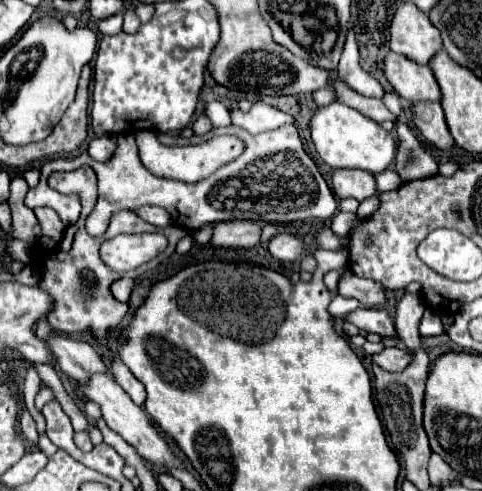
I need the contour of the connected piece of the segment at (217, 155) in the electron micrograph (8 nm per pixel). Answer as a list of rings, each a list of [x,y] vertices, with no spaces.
[[[142,130],[136,134],[136,144],[138,144],[138,152],[140,152],[140,160],[142,164],[156,176],[162,178],[172,178],[172,180],[180,180],[180,182],[200,182],[204,178],[208,178],[212,172],[216,172],[220,166],[228,164],[230,160],[238,158],[244,152],[244,144],[242,140],[238,140],[236,136],[216,136],[208,142],[196,144],[196,146],[184,146],[184,148],[174,148],[174,146],[166,146],[158,140],[156,132],[150,130]]]

